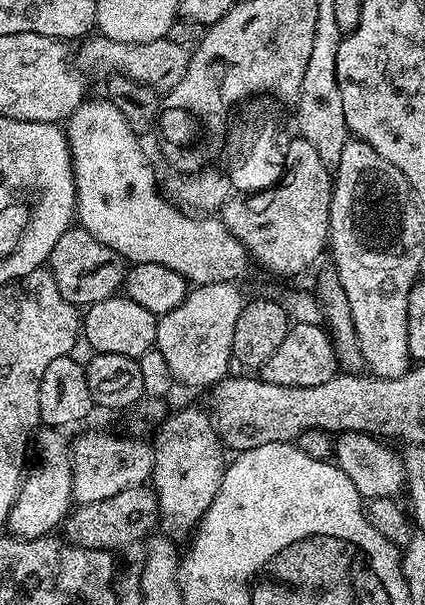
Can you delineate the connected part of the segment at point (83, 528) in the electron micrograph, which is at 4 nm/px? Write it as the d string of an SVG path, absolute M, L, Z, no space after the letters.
M148 484L136 485L127 487L127 491L119 491L119 495L111 495L111 499L77 505L63 522L63 537L79 547L121 551L136 546L136 541L144 542L158 528L160 519L156 492Z

